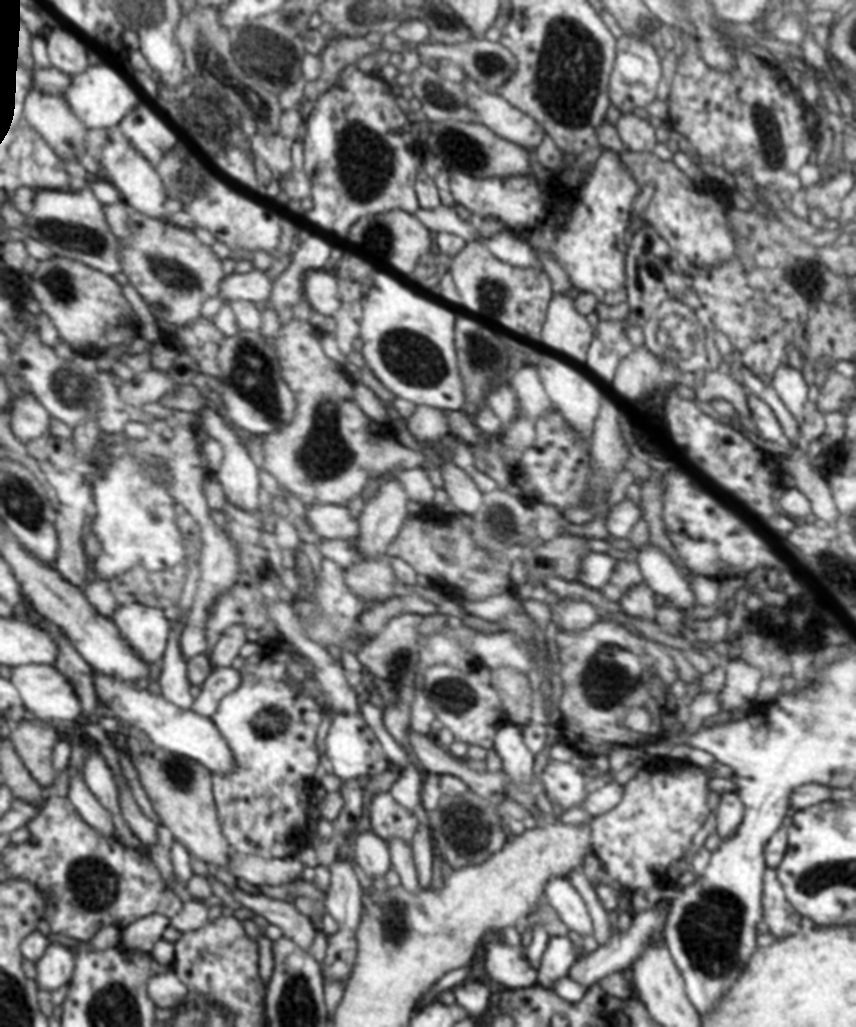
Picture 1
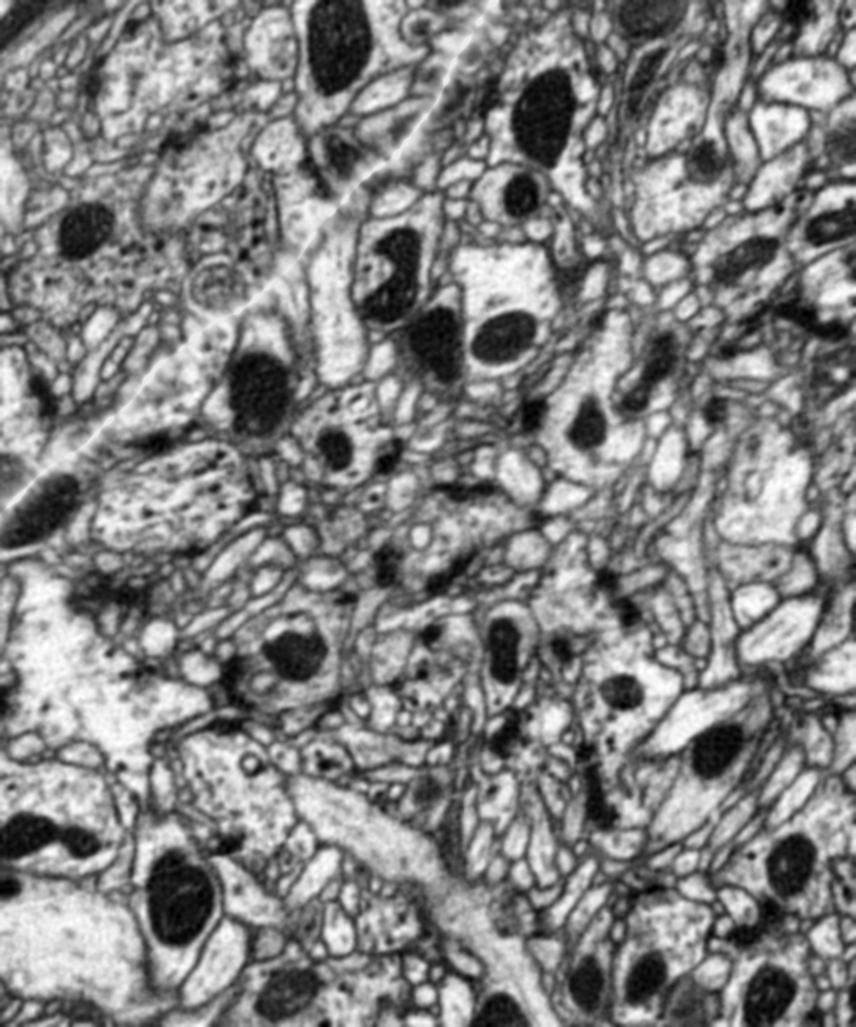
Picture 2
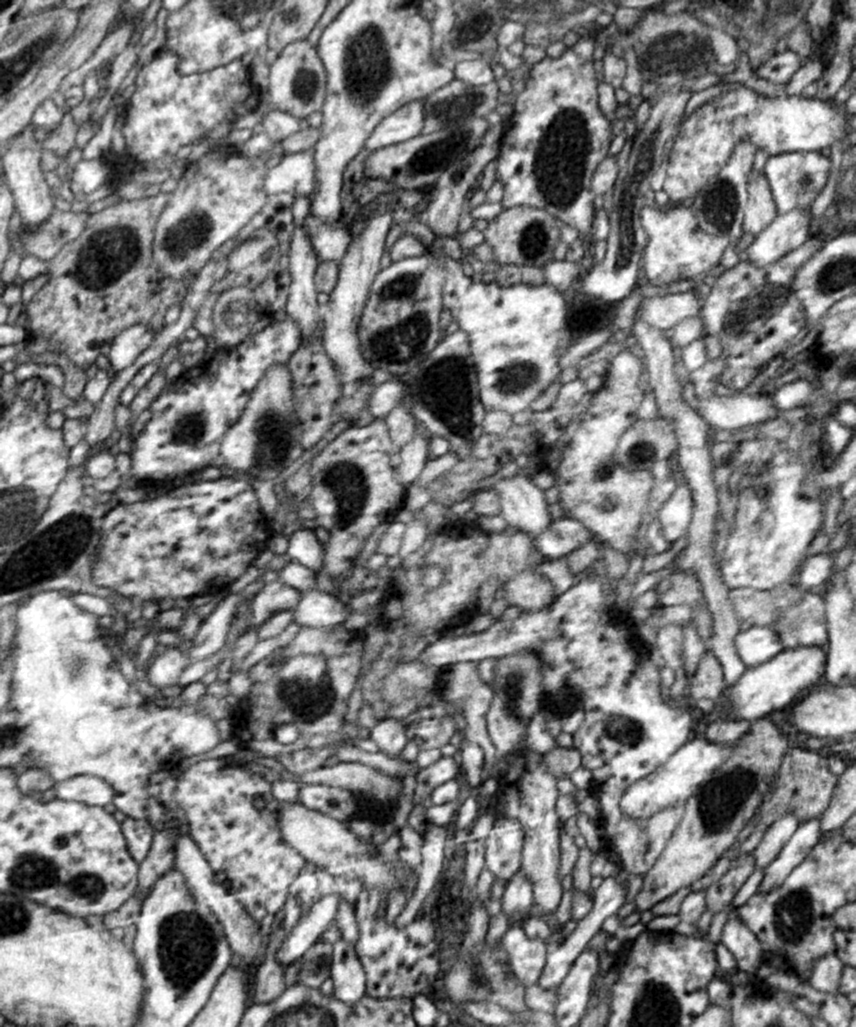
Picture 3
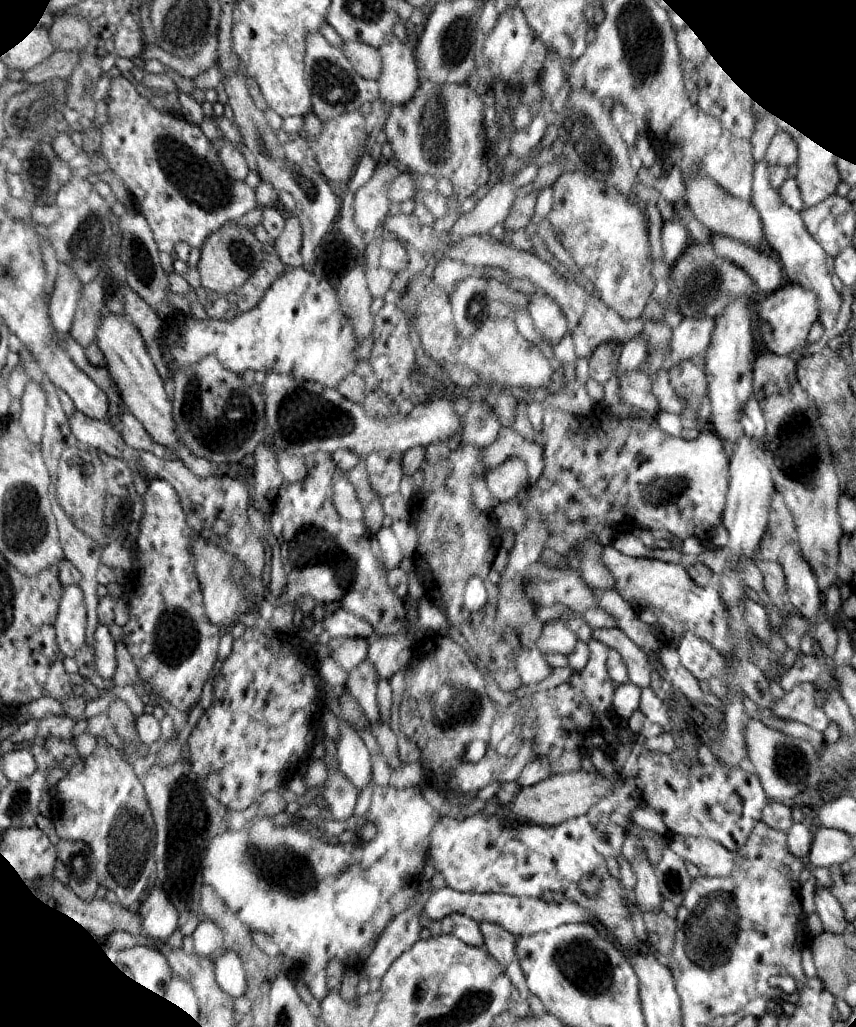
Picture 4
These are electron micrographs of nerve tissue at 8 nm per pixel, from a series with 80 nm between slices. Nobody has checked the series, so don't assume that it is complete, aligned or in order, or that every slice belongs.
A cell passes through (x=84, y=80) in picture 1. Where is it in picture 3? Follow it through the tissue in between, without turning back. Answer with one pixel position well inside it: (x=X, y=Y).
(x=787, y=125)

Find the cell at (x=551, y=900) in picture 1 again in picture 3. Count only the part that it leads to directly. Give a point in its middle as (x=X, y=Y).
(x=310, y=928)

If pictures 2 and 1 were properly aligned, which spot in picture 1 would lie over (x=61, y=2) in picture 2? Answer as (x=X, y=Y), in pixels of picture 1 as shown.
(x=844, y=47)

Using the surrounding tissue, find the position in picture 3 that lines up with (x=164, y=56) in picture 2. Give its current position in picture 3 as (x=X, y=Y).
(x=190, y=84)

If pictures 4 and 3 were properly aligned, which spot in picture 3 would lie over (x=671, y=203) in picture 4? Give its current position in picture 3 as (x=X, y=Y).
(x=838, y=546)

